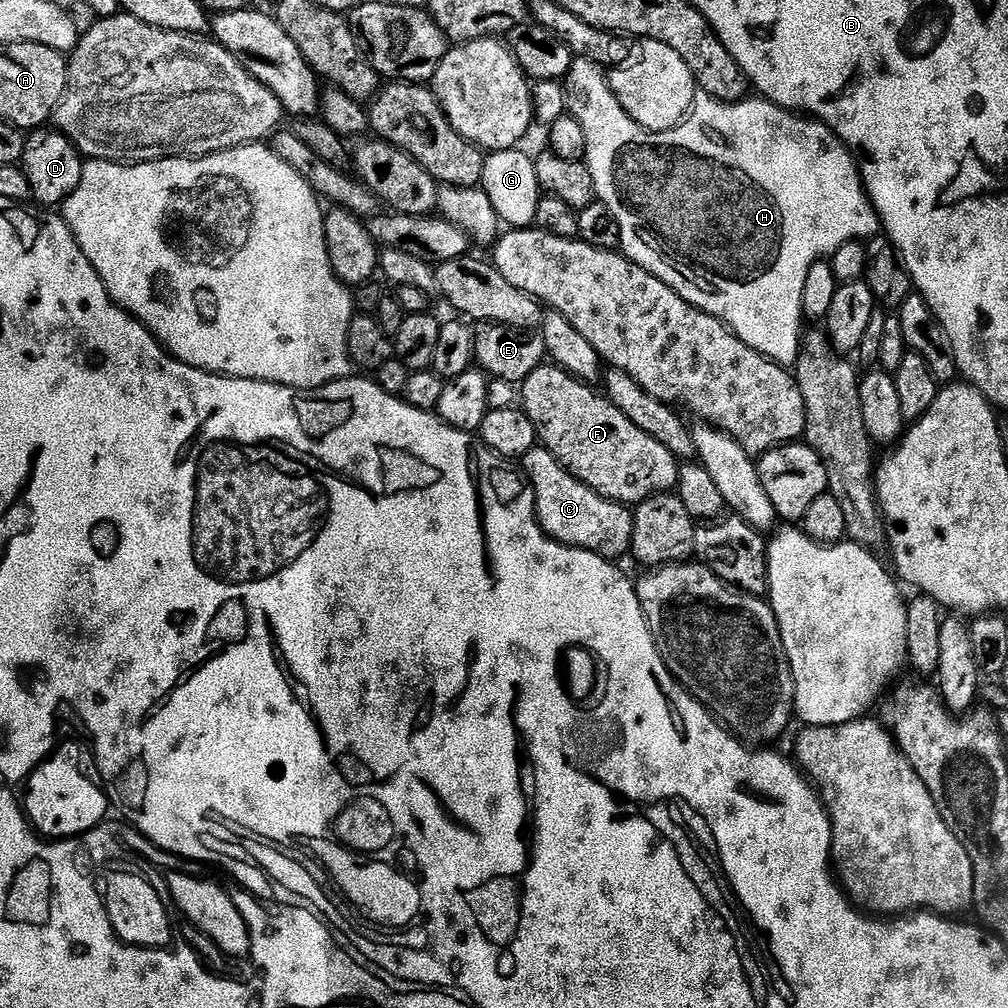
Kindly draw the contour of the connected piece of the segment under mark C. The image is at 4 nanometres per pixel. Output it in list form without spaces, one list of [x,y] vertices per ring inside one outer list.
[[[546,446],[531,448],[522,457],[522,468],[532,489],[536,492],[536,519],[553,539],[576,548],[589,548],[592,552],[599,552],[601,556],[609,558],[617,558],[616,556],[622,555],[623,552],[627,553],[631,549],[634,522],[632,521],[633,509],[629,505],[612,500],[594,491],[589,484],[584,484],[569,468],[565,468],[563,462]]]

